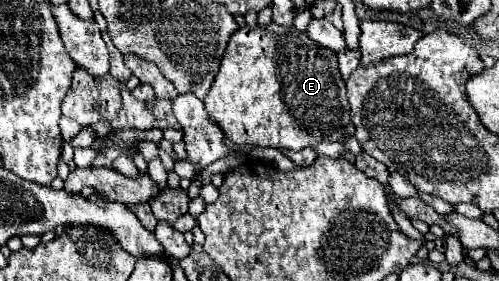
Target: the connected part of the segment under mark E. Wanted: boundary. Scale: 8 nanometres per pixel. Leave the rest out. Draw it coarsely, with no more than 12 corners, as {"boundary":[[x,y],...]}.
{"boundary":[[238,28],[204,98],[234,144],[302,150],[350,124],[338,54]]}

